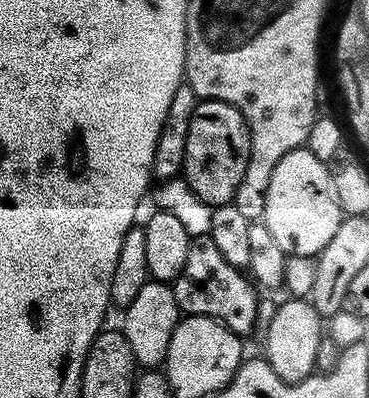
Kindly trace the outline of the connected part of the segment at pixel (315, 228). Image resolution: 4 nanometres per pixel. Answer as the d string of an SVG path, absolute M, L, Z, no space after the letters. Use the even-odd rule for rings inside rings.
M306 146L285 153L269 177L269 193L265 193L265 213L262 222L273 233L277 245L288 255L318 256L333 241L333 233L344 221L343 210L337 201L335 176L332 168L322 163Z

